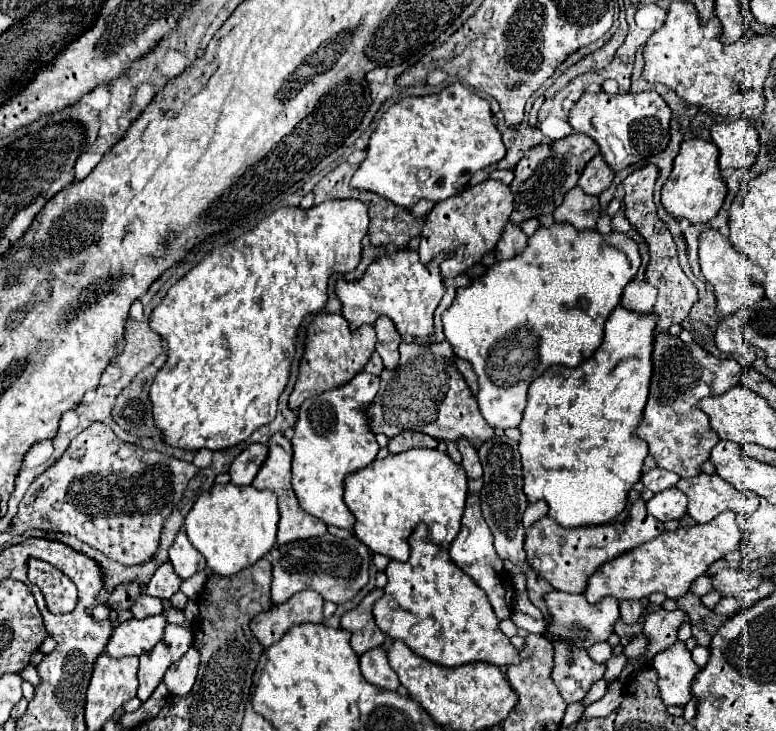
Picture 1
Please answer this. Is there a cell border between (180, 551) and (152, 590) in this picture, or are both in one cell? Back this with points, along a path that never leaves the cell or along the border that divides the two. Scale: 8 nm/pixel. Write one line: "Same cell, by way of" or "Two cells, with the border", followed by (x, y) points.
Two cells, with the border (169, 561), (173, 565), (175, 572), (184, 581)

